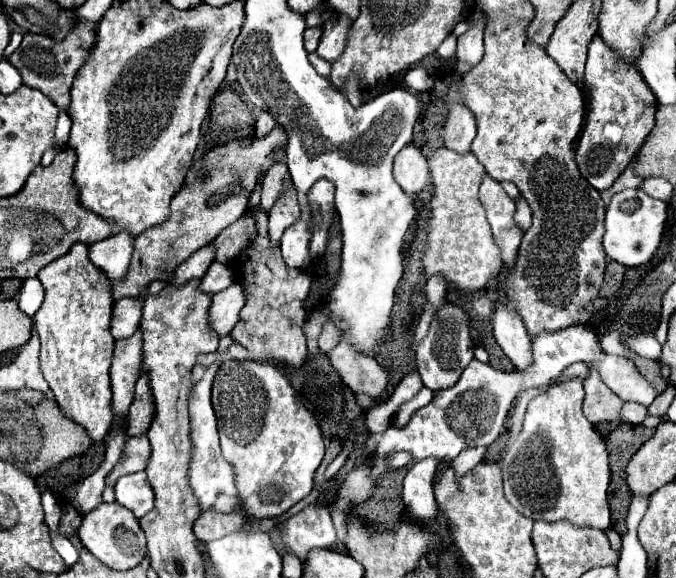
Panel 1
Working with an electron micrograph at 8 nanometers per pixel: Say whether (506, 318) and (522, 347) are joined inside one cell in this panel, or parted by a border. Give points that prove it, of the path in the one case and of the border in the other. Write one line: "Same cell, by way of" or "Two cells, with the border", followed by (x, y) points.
Same cell, by way of (510, 333)

